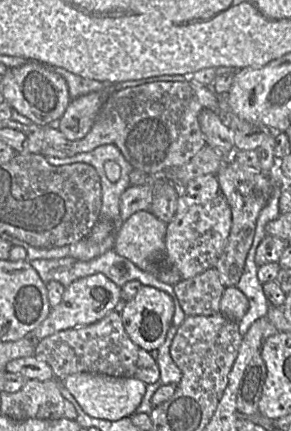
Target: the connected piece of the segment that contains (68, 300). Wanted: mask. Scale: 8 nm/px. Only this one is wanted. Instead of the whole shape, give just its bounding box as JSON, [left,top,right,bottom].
[30,273,121,341]

